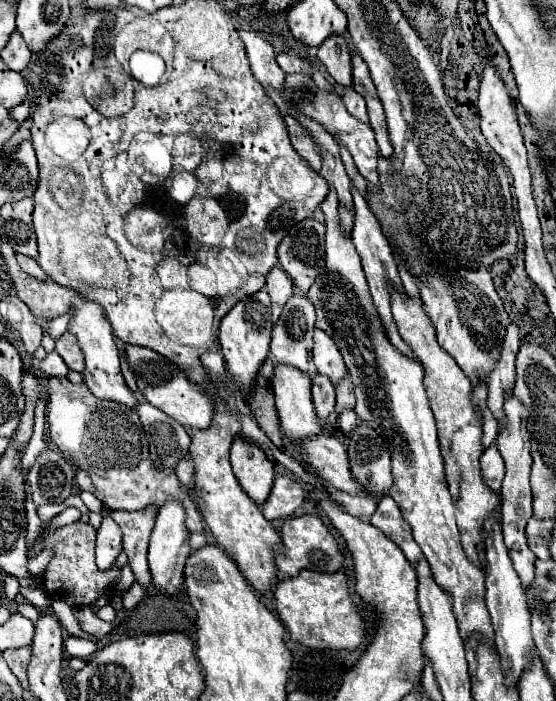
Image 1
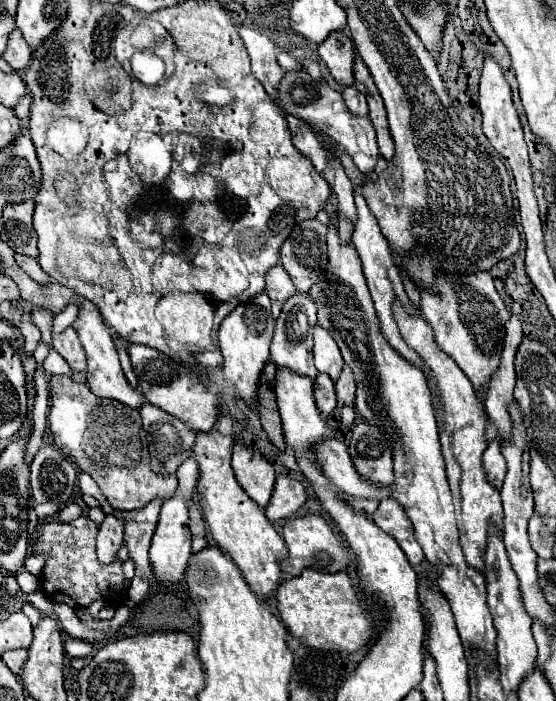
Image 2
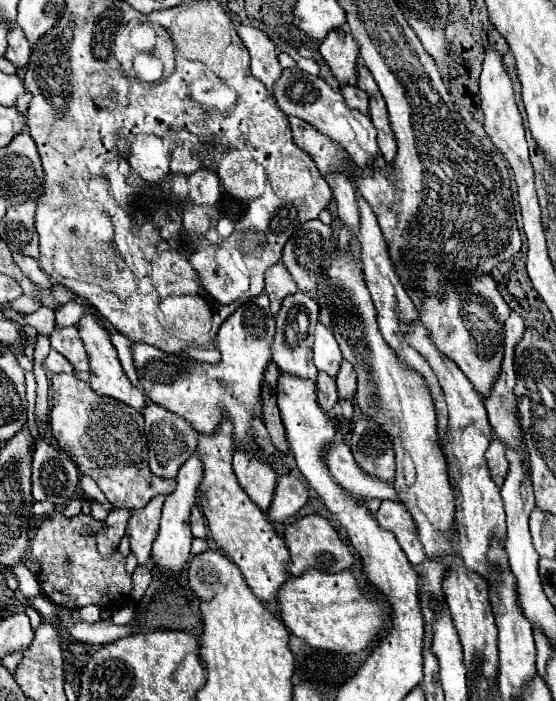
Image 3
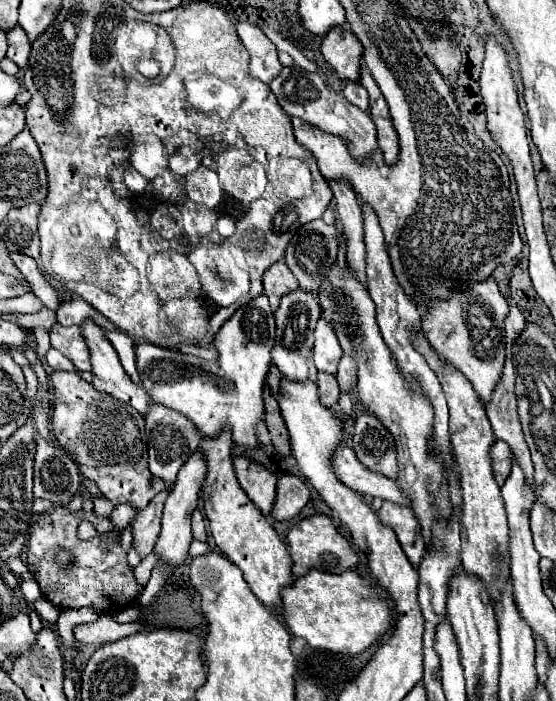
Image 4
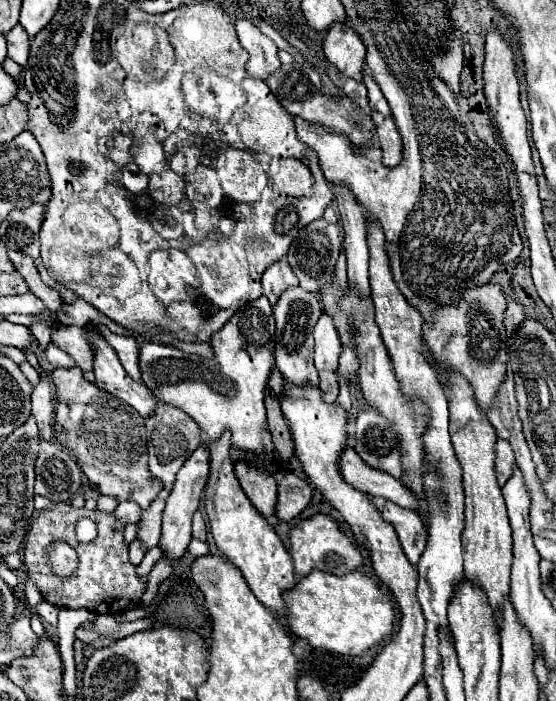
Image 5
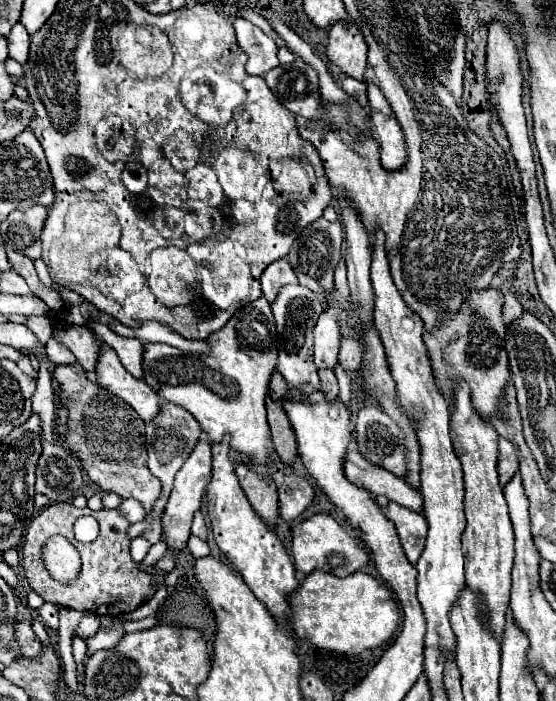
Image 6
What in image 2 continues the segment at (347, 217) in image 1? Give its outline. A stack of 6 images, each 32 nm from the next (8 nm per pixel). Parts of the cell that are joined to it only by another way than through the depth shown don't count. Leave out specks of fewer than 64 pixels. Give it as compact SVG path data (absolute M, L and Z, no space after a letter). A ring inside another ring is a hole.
M338 214L338 232L341 242L349 242L352 239L354 226L342 214Z

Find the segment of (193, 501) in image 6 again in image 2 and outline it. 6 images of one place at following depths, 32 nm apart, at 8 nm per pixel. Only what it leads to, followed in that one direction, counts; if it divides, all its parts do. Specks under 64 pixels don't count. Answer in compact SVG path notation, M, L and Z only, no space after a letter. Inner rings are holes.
M188 458L180 464L180 470L176 472L176 476L180 474L180 484L178 484L178 490L176 494L166 500L162 504L162 510L160 510L160 520L158 520L158 528L156 528L156 536L152 538L152 548L150 548L150 562L152 562L152 570L154 570L154 576L158 582L162 582L164 586L168 584L174 584L182 578L182 574L186 572L186 564L190 560L190 540L192 540L192 534L190 534L190 528L188 528L188 500L192 500L194 496L194 490L196 490L196 482L200 478L200 468L198 468L198 462L196 458Z

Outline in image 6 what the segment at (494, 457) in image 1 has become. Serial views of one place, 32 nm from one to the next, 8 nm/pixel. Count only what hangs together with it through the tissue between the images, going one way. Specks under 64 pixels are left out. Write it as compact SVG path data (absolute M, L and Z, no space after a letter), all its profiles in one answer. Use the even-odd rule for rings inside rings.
M500 438L500 444L498 444L498 474L500 474L500 484L506 486L514 474L518 472L518 448L506 440L506 438Z

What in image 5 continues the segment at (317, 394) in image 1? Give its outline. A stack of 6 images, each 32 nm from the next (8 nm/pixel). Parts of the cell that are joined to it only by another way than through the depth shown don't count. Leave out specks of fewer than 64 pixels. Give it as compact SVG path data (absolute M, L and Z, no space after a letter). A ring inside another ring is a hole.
M320 370L318 374L320 374L320 390L324 392L324 402L328 402L328 404L336 402L336 396L338 396L336 374L328 372L328 370Z

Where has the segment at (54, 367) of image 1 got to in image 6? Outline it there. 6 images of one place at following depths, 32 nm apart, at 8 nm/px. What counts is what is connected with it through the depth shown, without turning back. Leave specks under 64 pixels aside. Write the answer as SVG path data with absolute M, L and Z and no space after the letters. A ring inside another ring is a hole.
M50 338L46 342L46 356L52 364L74 364L76 358L72 356L72 352L68 352L68 348L64 348L62 344L58 344L54 338Z

